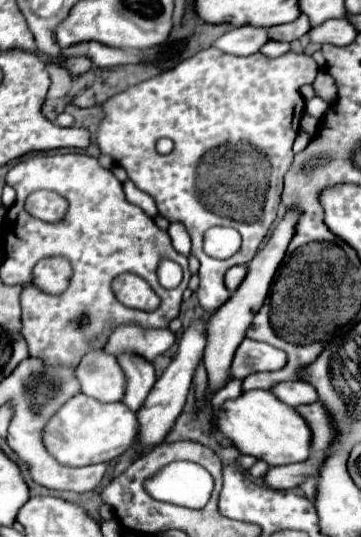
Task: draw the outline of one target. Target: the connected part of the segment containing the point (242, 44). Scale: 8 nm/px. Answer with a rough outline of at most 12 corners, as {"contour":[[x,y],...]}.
{"contour":[[241,26],[213,42],[227,54],[249,56],[267,42],[267,30]]}

